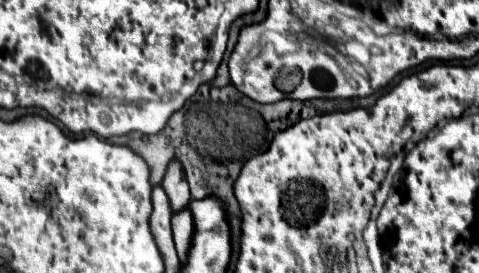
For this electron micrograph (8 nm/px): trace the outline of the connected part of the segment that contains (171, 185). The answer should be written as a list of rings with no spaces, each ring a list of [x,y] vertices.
[[[179,162],[169,164],[161,186],[163,186],[163,190],[169,198],[173,214],[181,212],[181,208],[187,208],[187,204],[191,200],[191,194],[189,194],[189,186],[187,186],[187,180],[185,180],[185,174],[183,174]]]

